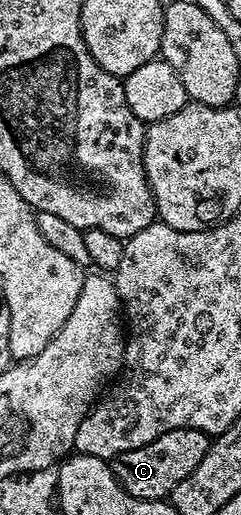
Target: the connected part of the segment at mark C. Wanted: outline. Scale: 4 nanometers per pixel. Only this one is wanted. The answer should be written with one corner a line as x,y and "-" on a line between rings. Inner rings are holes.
171,429
139,449
127,449
127,453
119,453
111,461
111,466
119,485
123,485
131,497
165,499
172,496
175,485
179,485
183,477
191,477
191,473
195,473
195,465
207,457
210,442
211,436
199,429

